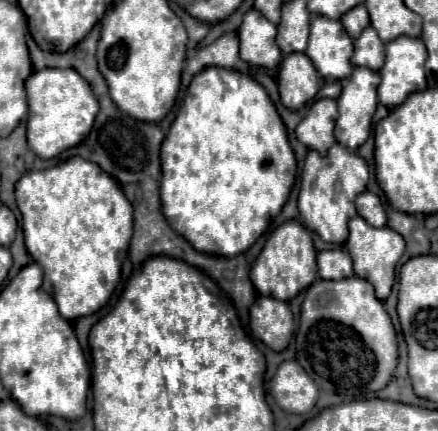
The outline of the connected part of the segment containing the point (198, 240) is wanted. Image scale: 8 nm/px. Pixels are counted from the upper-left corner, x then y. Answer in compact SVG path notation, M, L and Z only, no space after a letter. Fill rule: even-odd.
M206 67L202 69L198 75L194 75L190 87L188 87L188 93L184 97L184 103L182 107L178 109L178 115L162 143L162 151L160 151L160 159L162 159L162 183L160 183L160 201L162 201L162 213L166 217L166 221L170 223L170 227L180 233L184 239L188 239L194 249L202 251L202 253L210 253L210 255L220 255L220 257L232 257L232 255L238 255L238 253L244 253L268 227L270 219L276 217L288 195L290 195L290 189L294 185L294 179L296 179L296 157L294 157L294 151L288 143L288 135L286 135L286 127L274 107L274 103L270 101L266 89L256 83L252 77L248 75L242 75L240 71L236 69L224 69L224 67Z

